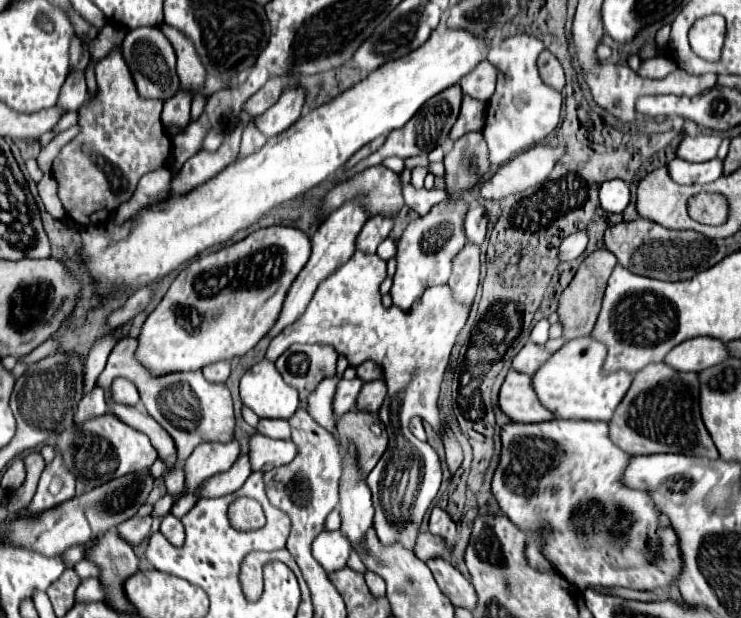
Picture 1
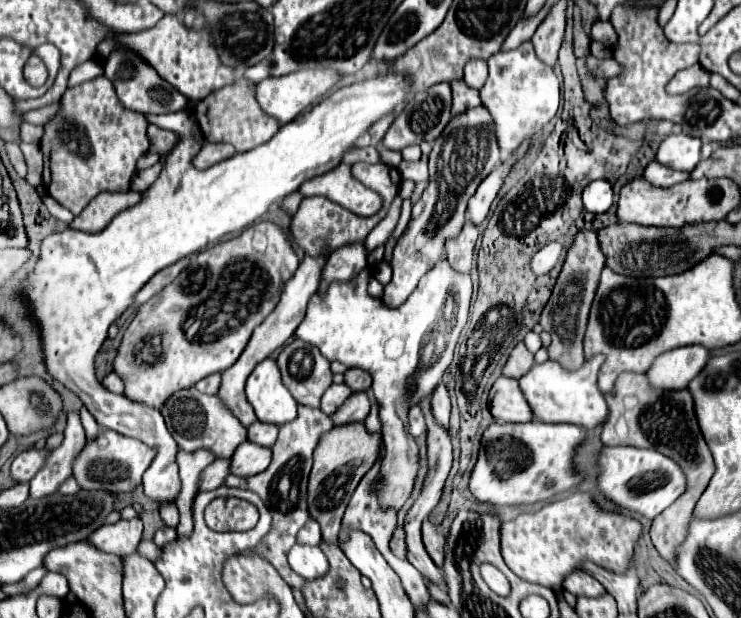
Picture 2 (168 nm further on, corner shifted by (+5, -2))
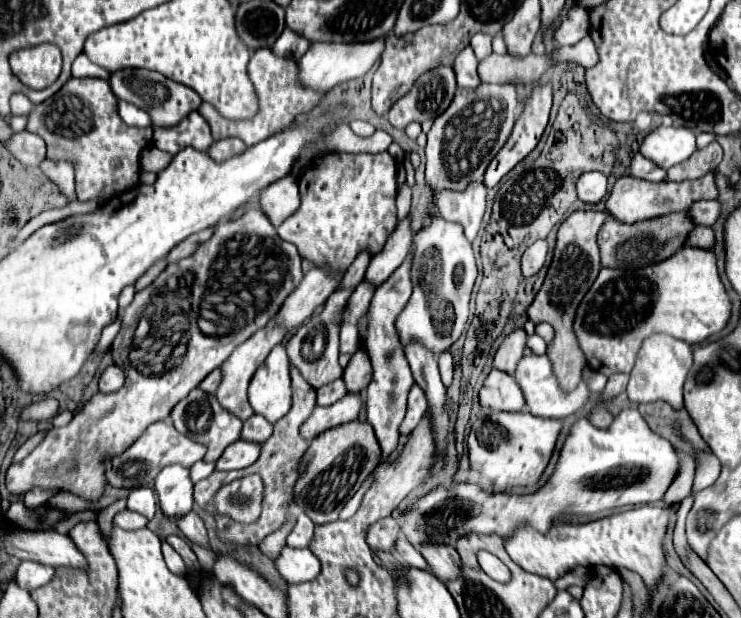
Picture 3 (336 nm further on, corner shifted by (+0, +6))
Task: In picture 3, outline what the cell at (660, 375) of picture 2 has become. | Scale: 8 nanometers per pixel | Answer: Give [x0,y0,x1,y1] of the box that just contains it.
[627,333,693,411]

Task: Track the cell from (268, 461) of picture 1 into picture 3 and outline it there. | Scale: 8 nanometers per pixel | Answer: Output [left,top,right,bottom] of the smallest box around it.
[215,441,261,471]

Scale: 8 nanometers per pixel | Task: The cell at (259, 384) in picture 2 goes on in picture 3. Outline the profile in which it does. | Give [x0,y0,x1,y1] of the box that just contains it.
[249,345,291,423]

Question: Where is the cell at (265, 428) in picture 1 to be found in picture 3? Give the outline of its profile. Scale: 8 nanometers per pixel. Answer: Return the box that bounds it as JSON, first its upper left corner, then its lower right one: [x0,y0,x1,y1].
[241,415,273,443]

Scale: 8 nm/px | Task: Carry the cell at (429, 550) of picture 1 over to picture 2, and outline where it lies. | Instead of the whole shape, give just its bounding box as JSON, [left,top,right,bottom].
[392,527,406,559]

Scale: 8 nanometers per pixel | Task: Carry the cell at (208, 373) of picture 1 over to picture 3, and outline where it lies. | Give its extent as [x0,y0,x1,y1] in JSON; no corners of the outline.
[199,369,221,393]

